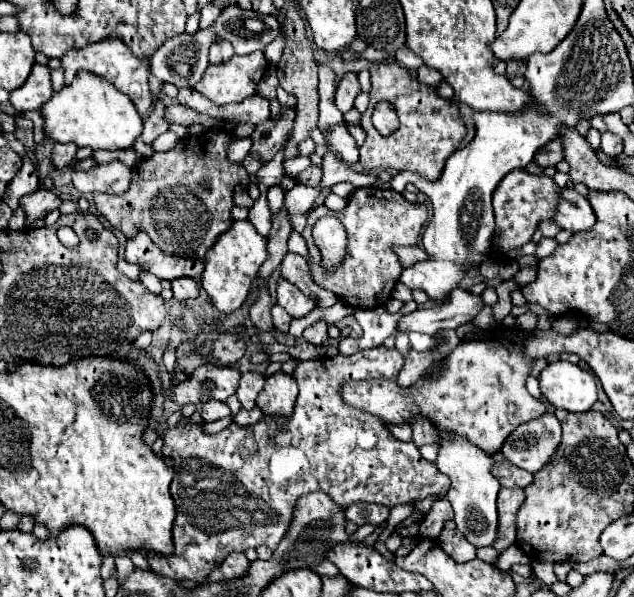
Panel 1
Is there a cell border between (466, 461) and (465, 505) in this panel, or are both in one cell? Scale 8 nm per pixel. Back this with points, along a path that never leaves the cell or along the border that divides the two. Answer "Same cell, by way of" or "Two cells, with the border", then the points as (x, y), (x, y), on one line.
Same cell, by way of (468, 483)

